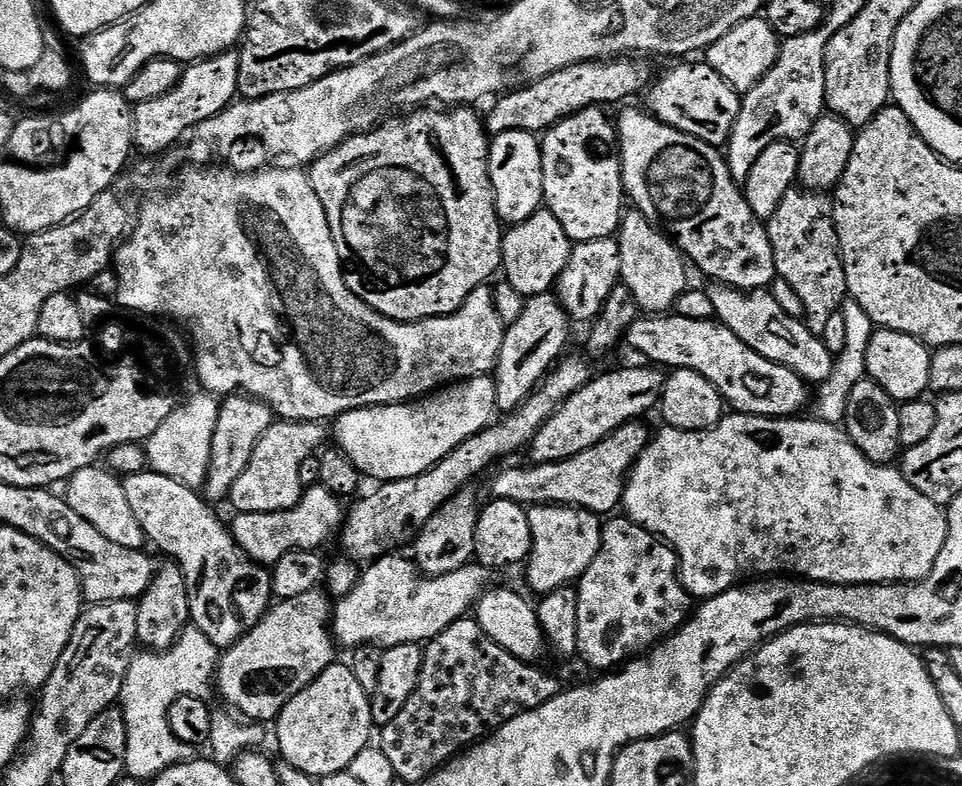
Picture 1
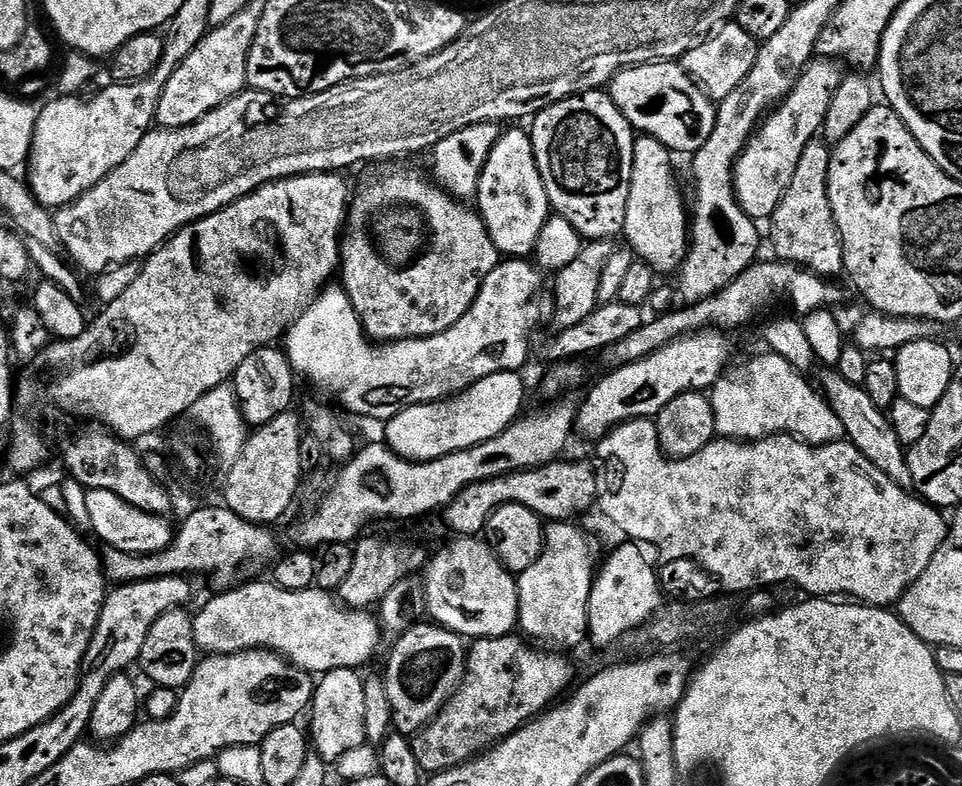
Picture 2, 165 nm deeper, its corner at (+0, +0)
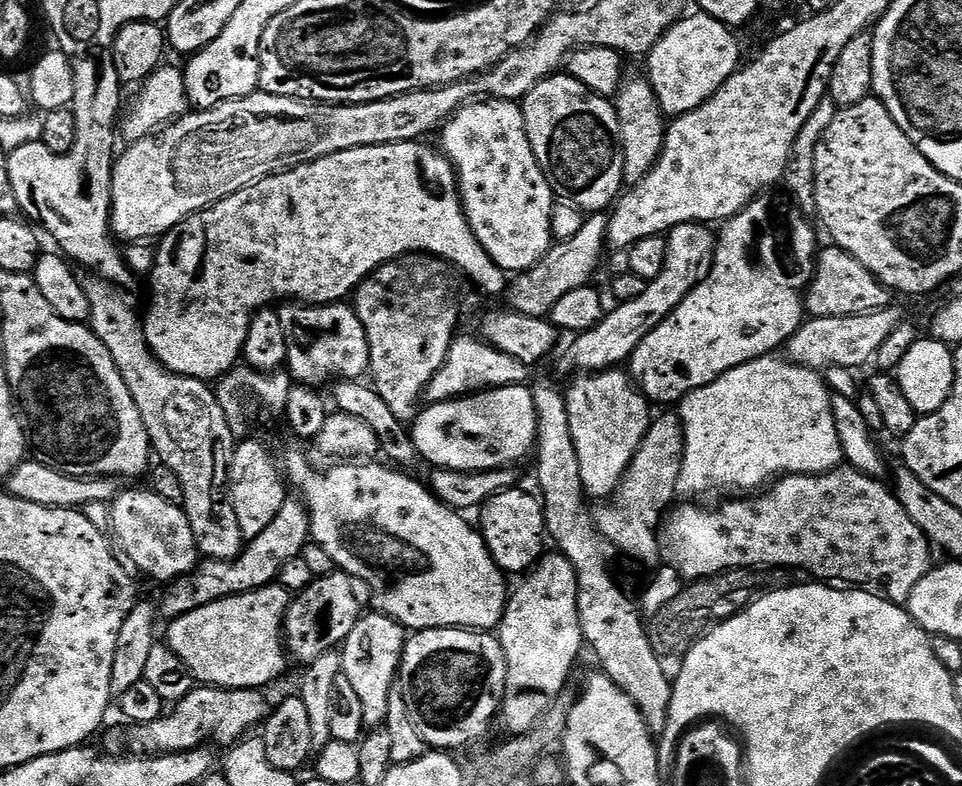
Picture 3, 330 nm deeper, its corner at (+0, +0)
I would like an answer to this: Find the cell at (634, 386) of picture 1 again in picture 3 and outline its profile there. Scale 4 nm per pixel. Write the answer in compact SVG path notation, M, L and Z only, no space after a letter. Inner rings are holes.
M761 194L757 196L737 216L732 216L730 219L723 221L721 228L724 229L719 229L716 238L716 253L712 259L712 268L708 271L708 277L698 286L694 286L694 290L690 290L690 294L686 294L686 298L682 298L680 305L650 334L646 334L646 338L638 346L638 350L634 350L630 361L630 375L636 387L648 397L649 401L656 403L657 400L658 403L664 404L660 406L675 405L694 390L698 390L702 386L710 386L710 382L714 382L722 374L726 374L730 370L734 370L751 360L757 360L760 356L767 356L775 353L777 350L783 349L787 345L788 339L804 323L806 319L805 292L808 285L812 282L812 277L818 263L816 232L812 229L811 222L808 221L811 219L805 213L801 212L795 203L789 202L787 199L784 199L785 201L779 200L778 197L772 195L776 194Z

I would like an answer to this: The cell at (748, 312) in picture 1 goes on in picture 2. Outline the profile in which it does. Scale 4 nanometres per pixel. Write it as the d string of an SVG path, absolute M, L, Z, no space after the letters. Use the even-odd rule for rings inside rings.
M824 370L818 388L834 414L838 414L838 422L842 422L847 443L855 446L862 458L866 458L866 462L874 462L874 466L878 466L878 470L882 470L886 478L890 478L898 486L911 489L912 475L908 454L904 444L898 442L898 434L894 434L894 426L888 421L887 411L876 405L874 398L866 394L863 386L848 382L837 370Z

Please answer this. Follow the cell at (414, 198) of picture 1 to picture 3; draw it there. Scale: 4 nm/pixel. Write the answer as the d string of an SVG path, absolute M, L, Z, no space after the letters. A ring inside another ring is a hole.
M413 254L384 264L356 287L354 307L370 342L370 380L382 402L390 406L394 418L415 421L422 411L420 396L422 400L428 383L448 360L448 351L458 335L456 323L460 320L460 312L456 309L456 280L458 276L451 264L437 256Z

